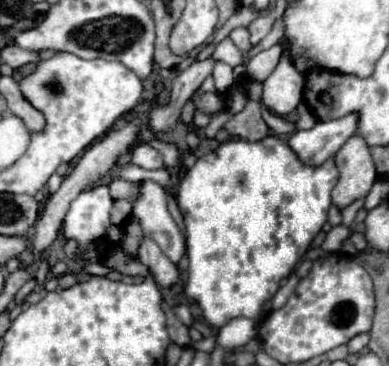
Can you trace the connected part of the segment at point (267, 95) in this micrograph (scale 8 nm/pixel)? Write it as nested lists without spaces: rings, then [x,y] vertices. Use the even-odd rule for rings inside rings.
[[[290,43],[284,45],[284,55],[280,57],[280,63],[270,73],[270,77],[262,83],[262,103],[276,115],[286,117],[296,111],[296,107],[302,103],[302,91],[304,91],[304,77],[296,71],[294,63],[290,61]]]

